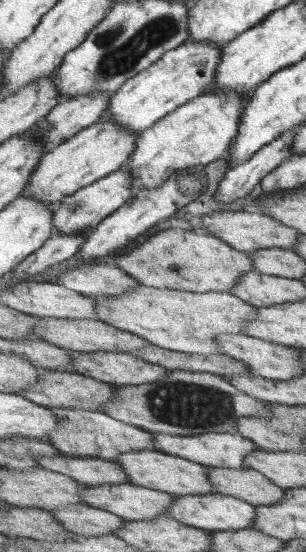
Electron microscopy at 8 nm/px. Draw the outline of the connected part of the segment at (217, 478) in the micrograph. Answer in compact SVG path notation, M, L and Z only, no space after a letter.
M210 467L209 474L217 493L248 501L255 507L277 505L286 499L286 489L255 469Z

